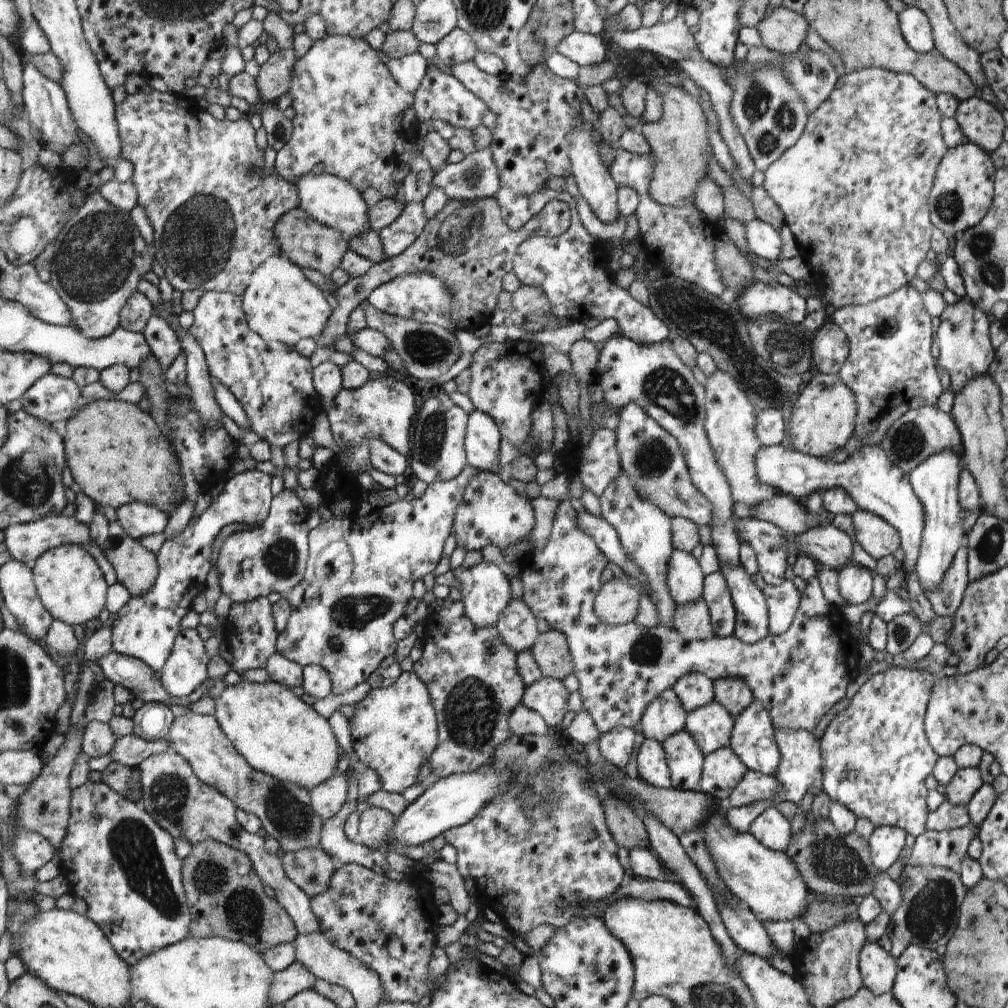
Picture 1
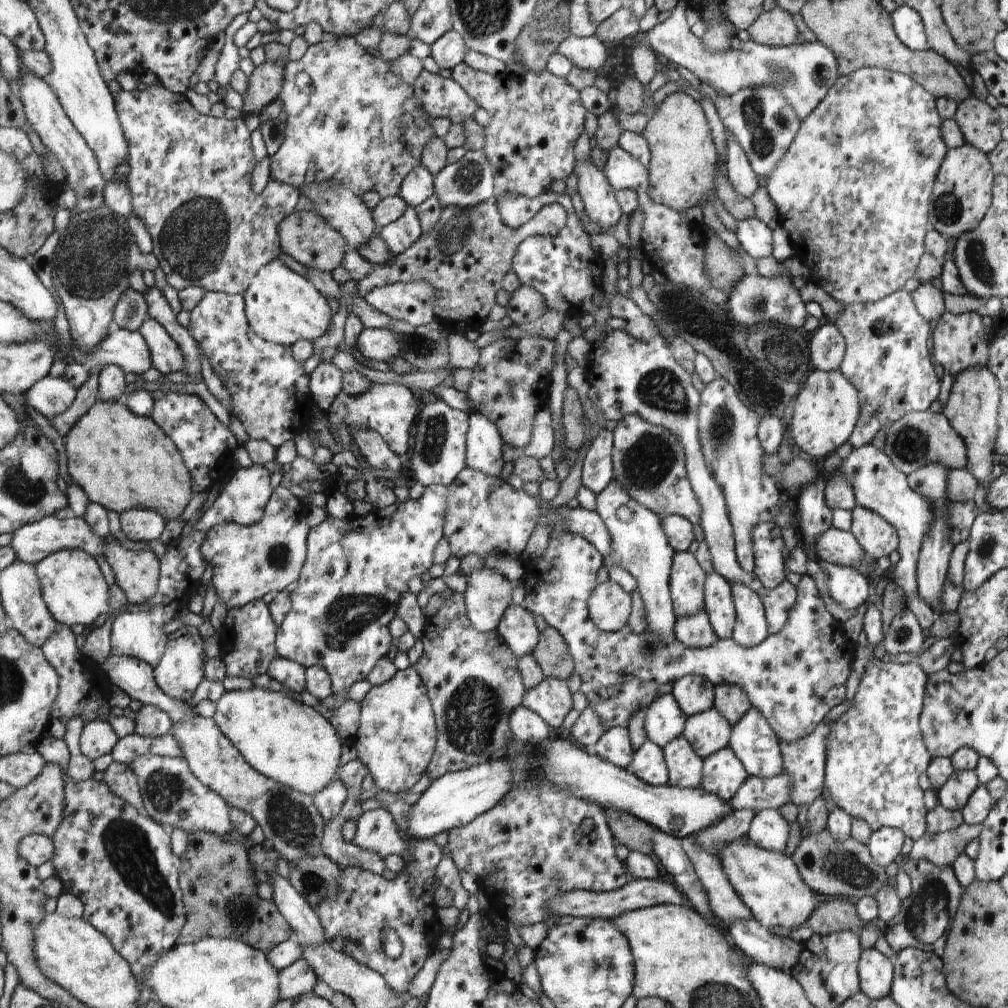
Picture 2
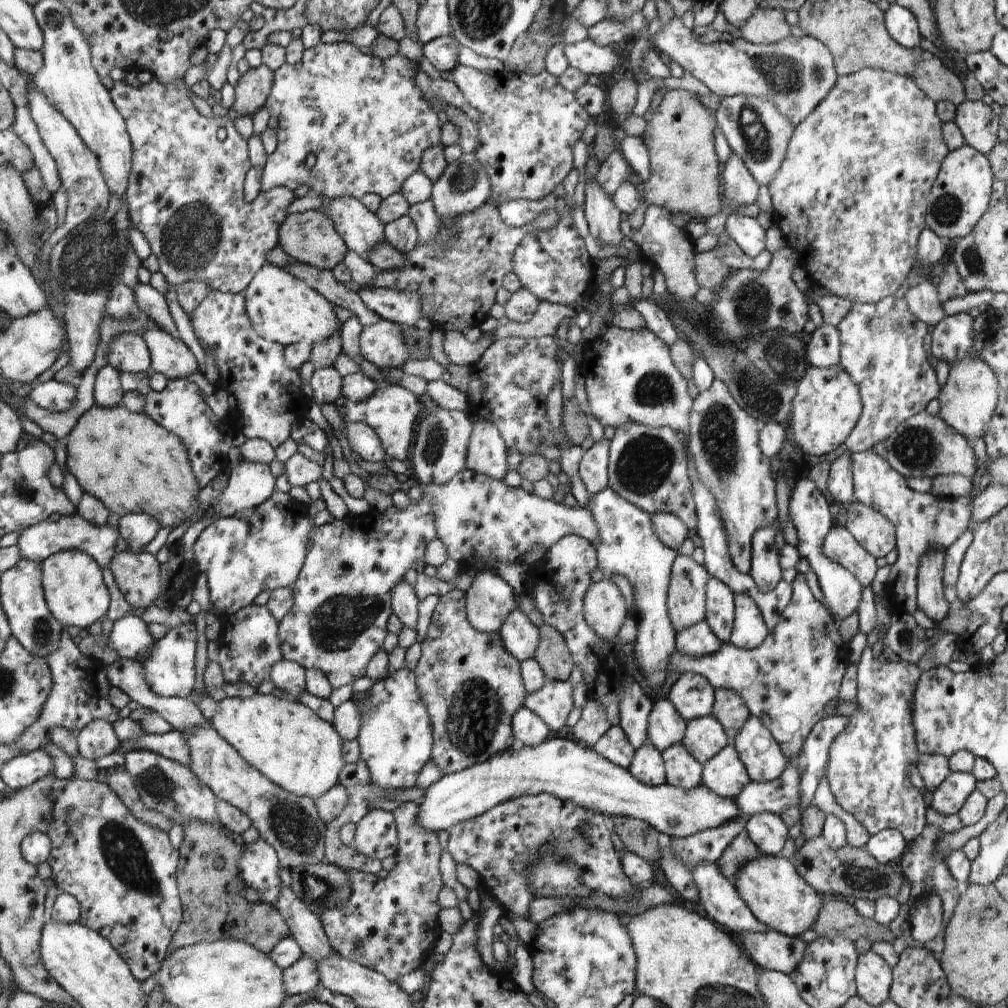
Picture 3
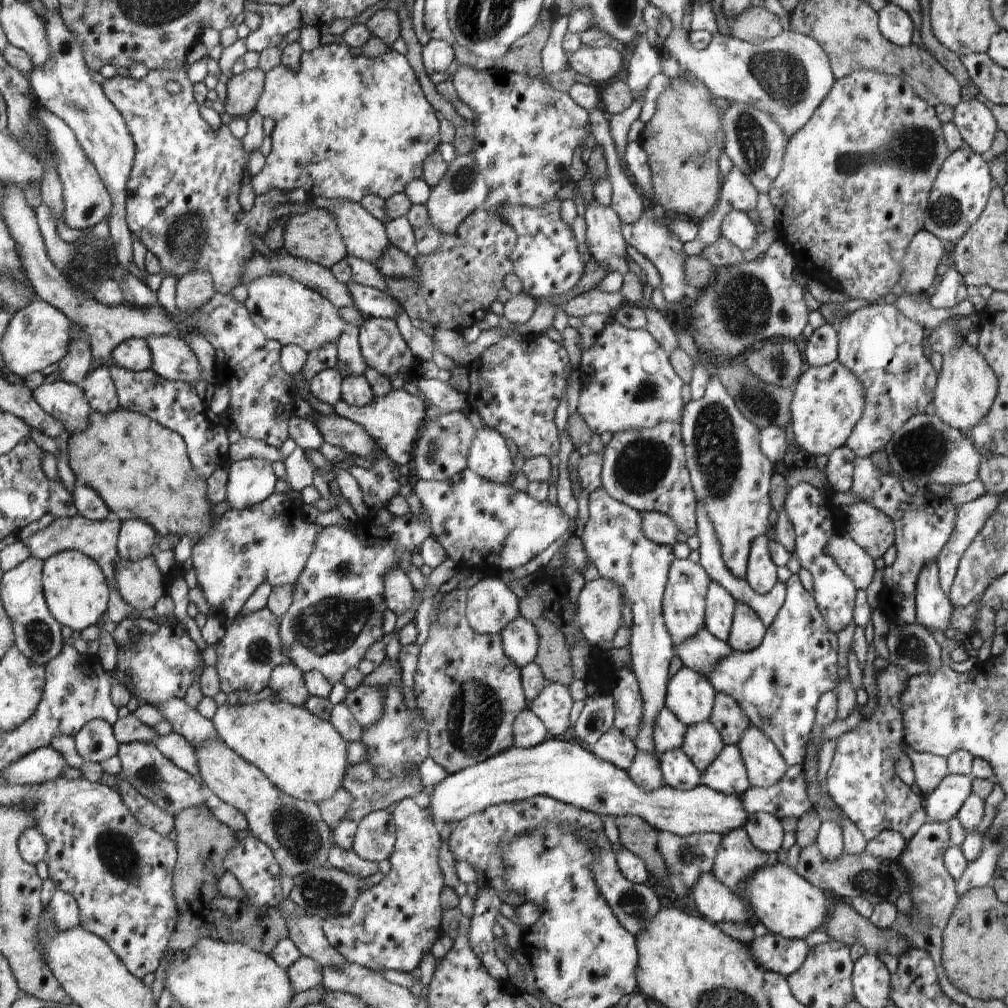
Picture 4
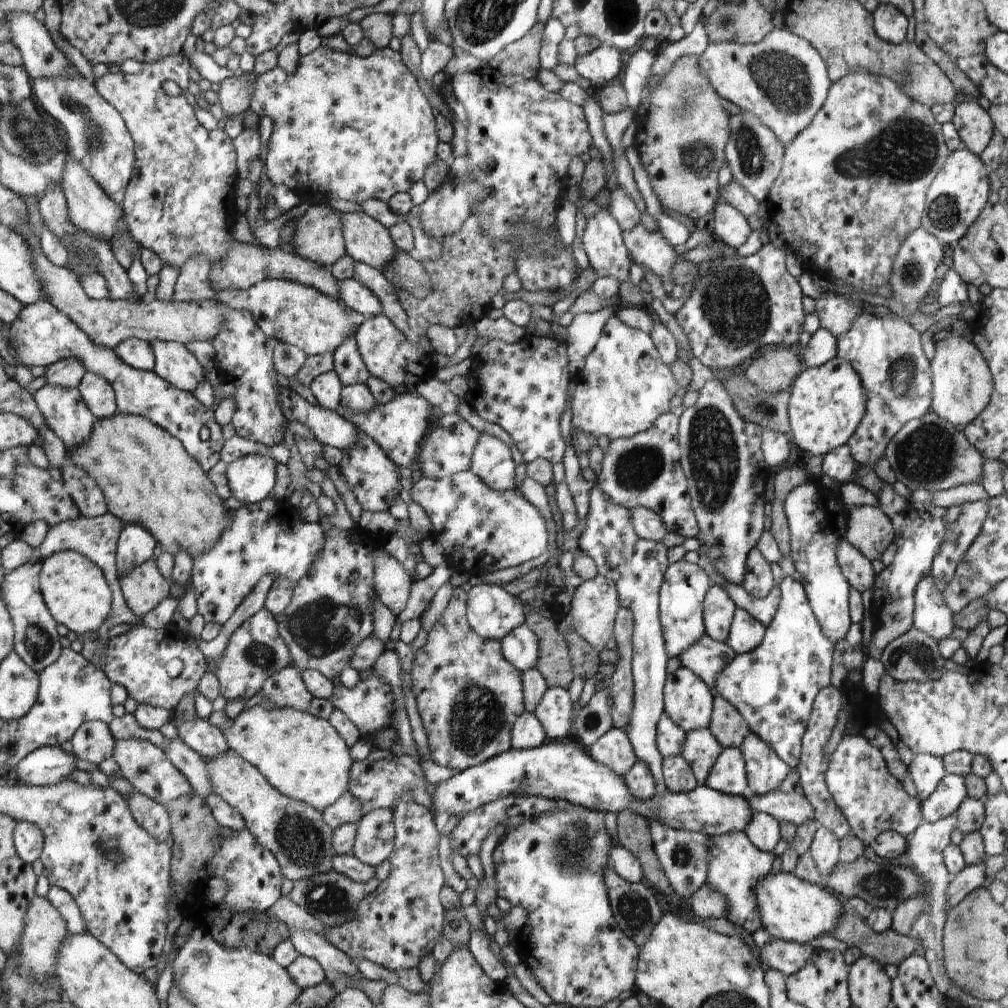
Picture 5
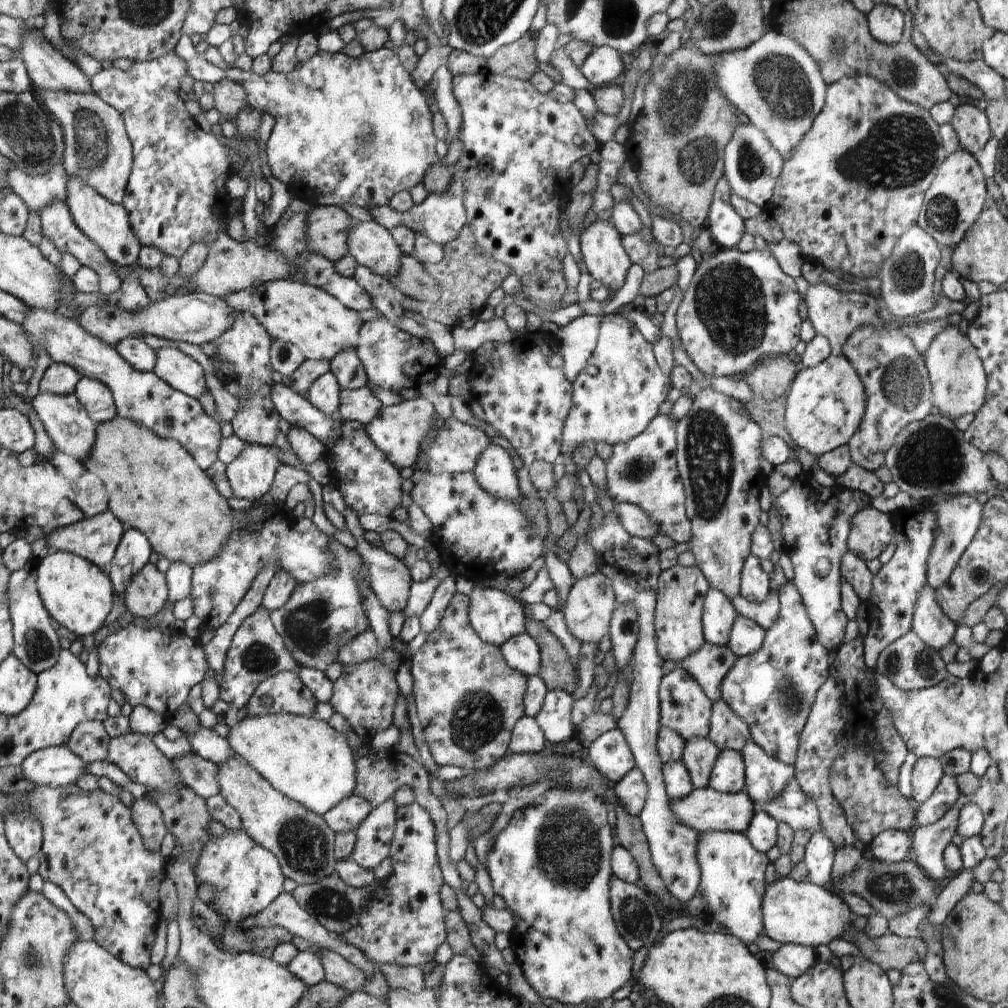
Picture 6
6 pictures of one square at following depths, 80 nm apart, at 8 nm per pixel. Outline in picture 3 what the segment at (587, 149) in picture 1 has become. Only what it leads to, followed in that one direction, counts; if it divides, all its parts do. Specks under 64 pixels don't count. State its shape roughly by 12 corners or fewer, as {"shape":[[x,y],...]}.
{"shape":[[595,178],[583,211],[602,248],[622,245],[622,214]]}

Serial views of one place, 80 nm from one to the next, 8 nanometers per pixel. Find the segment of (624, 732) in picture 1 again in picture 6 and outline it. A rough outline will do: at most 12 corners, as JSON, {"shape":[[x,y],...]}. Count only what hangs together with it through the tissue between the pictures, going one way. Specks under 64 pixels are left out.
{"shape":[[618,727],[586,745],[590,764],[616,784],[635,768]]}

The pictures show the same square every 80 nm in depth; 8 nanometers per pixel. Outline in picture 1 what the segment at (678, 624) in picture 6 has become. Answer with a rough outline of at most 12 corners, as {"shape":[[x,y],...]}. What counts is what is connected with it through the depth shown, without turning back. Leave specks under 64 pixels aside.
{"shape":[[675,550],[667,587],[676,605],[703,598],[706,579],[691,553]]}

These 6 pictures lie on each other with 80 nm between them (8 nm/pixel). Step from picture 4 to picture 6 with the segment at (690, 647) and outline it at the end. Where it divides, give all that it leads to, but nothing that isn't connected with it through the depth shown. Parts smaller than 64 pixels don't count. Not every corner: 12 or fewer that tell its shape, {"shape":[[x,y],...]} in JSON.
{"shape":[[707,640],[680,664],[713,703],[738,660],[728,646]]}

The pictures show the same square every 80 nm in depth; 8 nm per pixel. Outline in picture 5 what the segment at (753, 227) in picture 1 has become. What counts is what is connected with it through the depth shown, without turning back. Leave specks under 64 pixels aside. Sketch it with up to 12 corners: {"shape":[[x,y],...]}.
{"shape":[[729,202],[713,214],[713,234],[730,247],[746,242],[750,226]]}

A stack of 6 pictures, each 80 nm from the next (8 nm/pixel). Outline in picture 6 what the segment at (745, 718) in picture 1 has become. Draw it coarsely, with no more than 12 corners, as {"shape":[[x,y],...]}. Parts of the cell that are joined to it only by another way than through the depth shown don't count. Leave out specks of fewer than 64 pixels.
{"shape":[[750,738],[740,752],[752,802],[770,802],[795,767],[768,756]]}

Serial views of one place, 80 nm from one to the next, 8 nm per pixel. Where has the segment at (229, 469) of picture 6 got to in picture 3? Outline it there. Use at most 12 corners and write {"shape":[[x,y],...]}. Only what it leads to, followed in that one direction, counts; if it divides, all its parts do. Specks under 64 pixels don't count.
{"shape":[[241,460],[220,517],[249,517],[275,492],[270,465]]}

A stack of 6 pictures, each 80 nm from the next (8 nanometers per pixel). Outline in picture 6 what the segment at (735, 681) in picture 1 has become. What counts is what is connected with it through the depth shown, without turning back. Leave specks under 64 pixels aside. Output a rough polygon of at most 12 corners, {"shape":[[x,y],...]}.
{"shape":[[721,698],[711,714],[710,739],[720,752],[741,752],[748,725]]}

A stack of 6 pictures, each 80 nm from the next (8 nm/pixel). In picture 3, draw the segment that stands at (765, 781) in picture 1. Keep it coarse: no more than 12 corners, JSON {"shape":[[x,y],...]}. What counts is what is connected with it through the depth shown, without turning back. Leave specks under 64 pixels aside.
{"shape":[[800,771],[750,781],[734,801],[744,816],[780,815],[801,802]]}

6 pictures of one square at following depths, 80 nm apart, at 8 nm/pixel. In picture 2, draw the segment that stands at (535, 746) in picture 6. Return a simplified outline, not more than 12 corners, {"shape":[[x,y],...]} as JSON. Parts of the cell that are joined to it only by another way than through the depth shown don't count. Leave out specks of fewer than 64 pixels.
{"shape":[[523,704],[510,715],[514,739],[540,744],[553,735]]}

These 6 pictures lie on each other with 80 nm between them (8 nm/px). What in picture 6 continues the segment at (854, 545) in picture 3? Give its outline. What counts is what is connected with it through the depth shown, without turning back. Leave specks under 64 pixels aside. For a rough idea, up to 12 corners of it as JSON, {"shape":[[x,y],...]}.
{"shape":[[852,550],[843,554],[844,579],[861,602],[873,589],[873,574]]}

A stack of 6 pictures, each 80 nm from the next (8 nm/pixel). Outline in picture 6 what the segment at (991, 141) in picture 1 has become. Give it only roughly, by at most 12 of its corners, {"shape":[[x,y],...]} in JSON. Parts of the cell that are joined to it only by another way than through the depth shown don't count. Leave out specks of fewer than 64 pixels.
{"shape":[[961,103],[949,122],[975,155],[993,136],[984,111]]}

